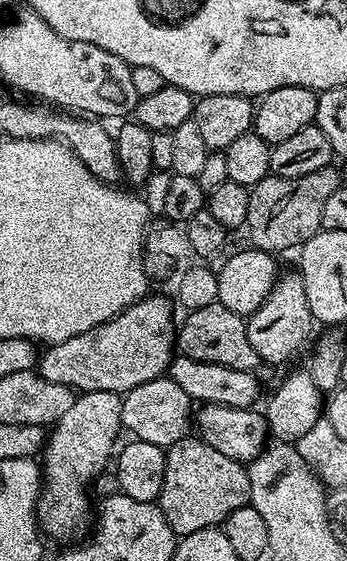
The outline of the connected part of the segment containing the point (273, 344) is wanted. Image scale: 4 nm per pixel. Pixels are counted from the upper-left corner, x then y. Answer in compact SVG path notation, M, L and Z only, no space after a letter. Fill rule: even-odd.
M297 272L282 273L267 300L263 300L263 304L254 314L248 315L245 323L247 340L251 340L251 348L255 348L262 363L285 362L292 354L299 353L313 326L315 327L315 319L311 304L307 304L307 292L303 288L300 273Z

